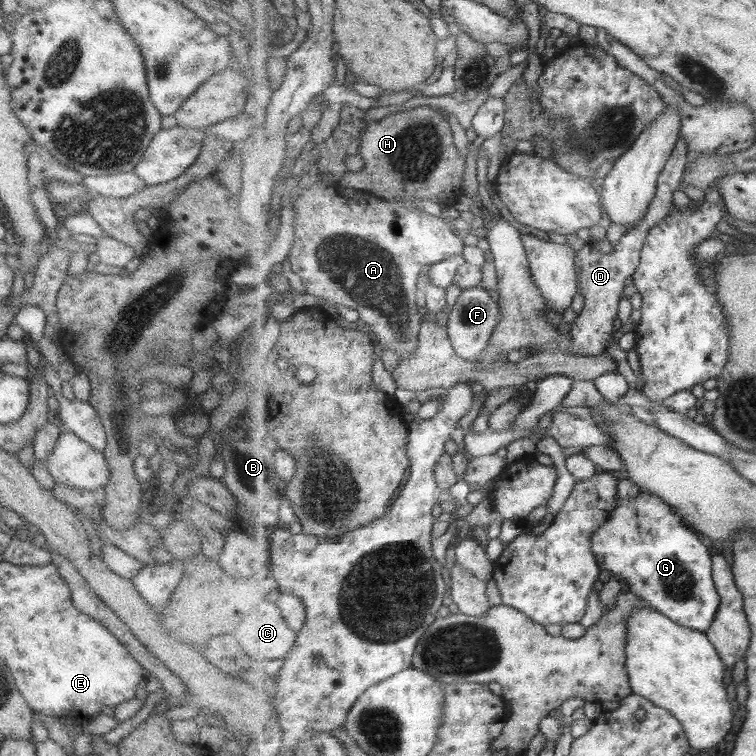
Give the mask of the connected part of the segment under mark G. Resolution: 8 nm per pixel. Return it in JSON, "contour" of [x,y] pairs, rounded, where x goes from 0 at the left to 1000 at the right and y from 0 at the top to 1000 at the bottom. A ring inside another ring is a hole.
{"contour":[[[852,648],[841,661],[819,660],[817,672],[783,716],[796,754],[823,766],[831,780],[860,795],[868,808],[933,837],[942,831],[955,802],[944,765],[943,728],[877,659]]]}

